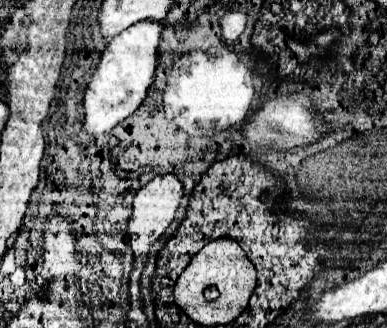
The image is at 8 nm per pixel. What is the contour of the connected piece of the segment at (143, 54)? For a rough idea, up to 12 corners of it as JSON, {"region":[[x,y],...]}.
{"region":[[162,20],[108,42],[84,92],[84,128],[110,132],[142,106]]}

